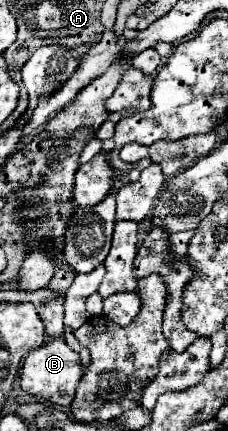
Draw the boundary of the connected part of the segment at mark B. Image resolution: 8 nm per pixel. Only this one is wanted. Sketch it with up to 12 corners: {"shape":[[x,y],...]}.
{"shape":[[63,338],[27,354],[27,394],[69,406],[83,378],[79,354]]}

